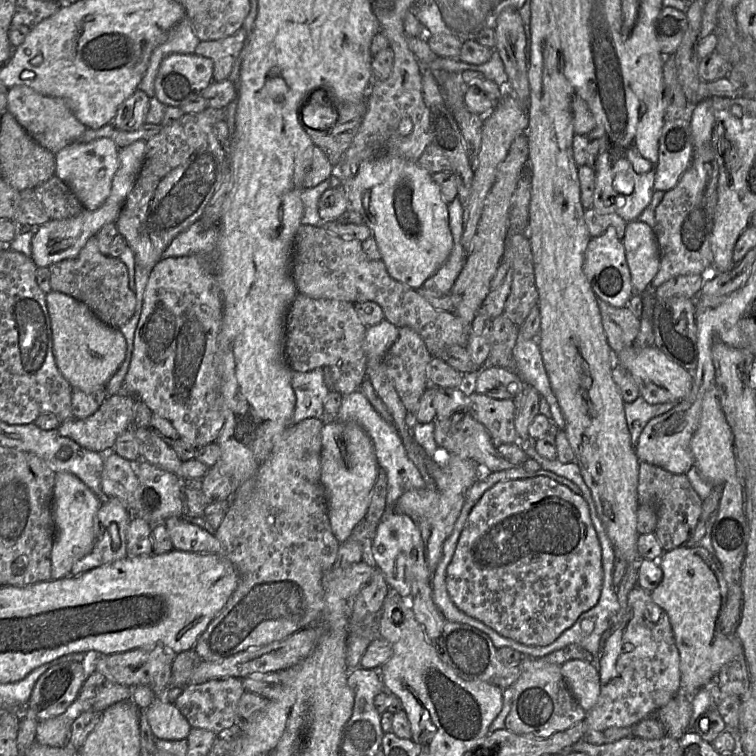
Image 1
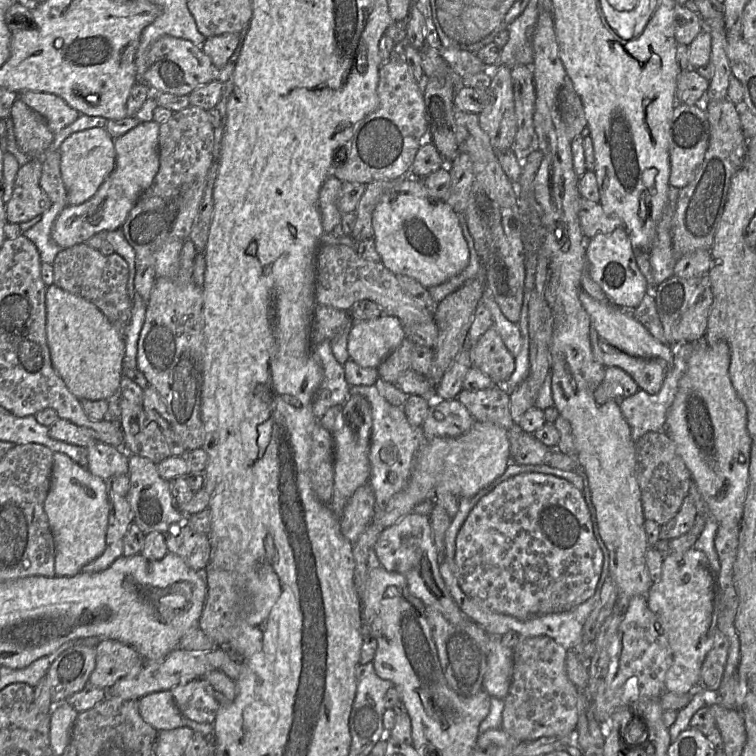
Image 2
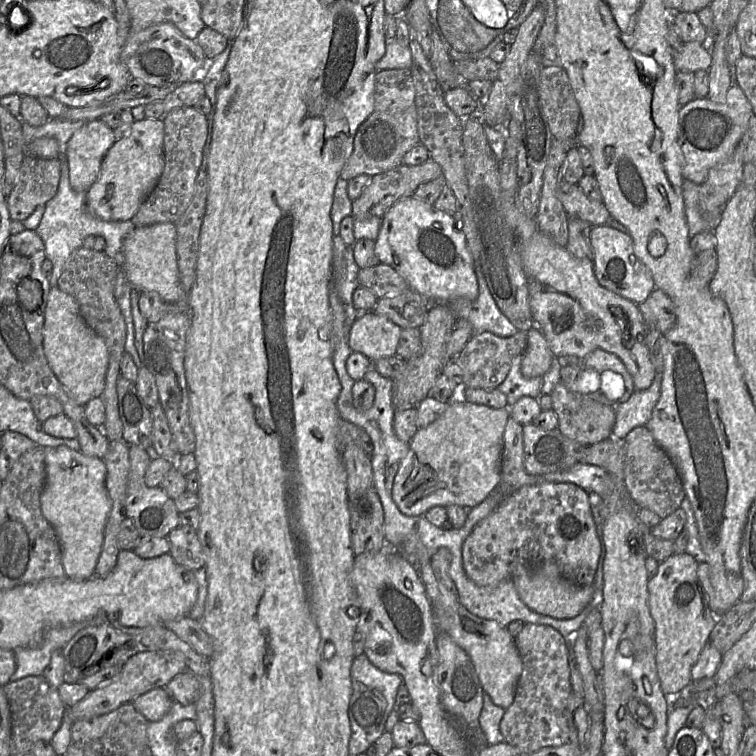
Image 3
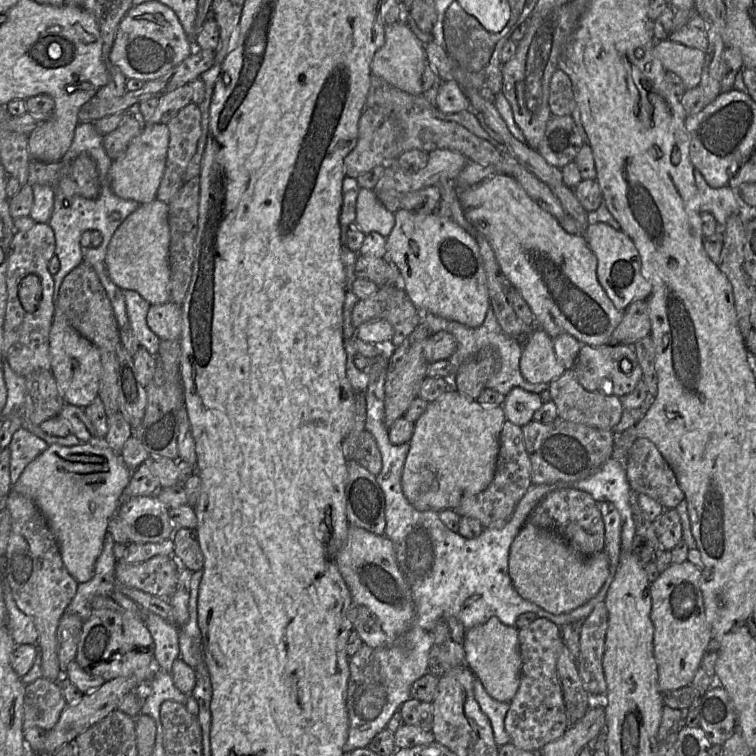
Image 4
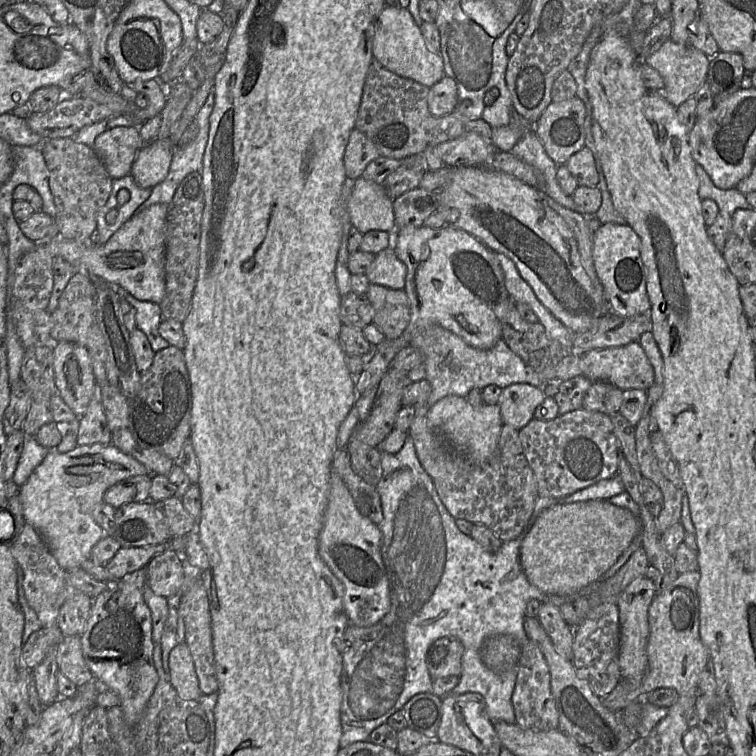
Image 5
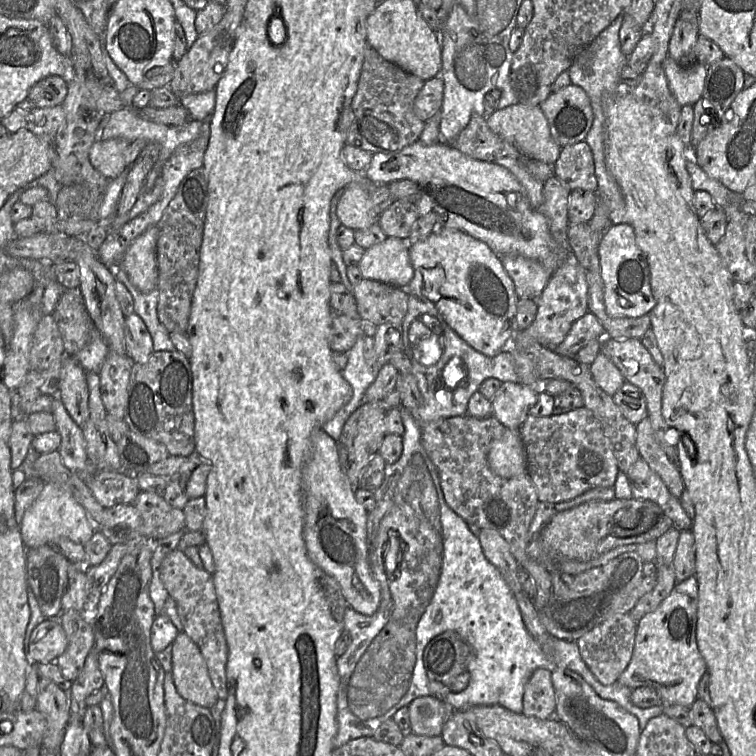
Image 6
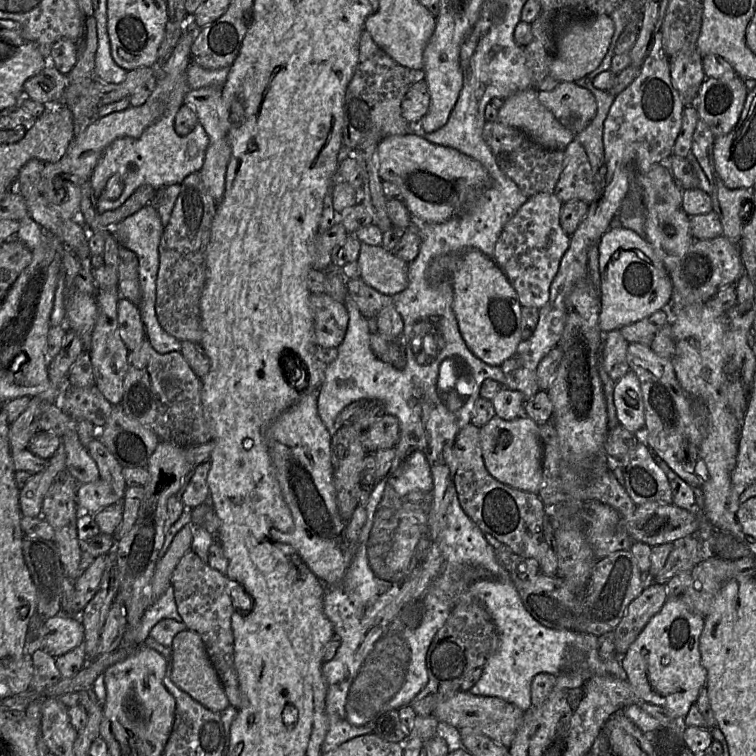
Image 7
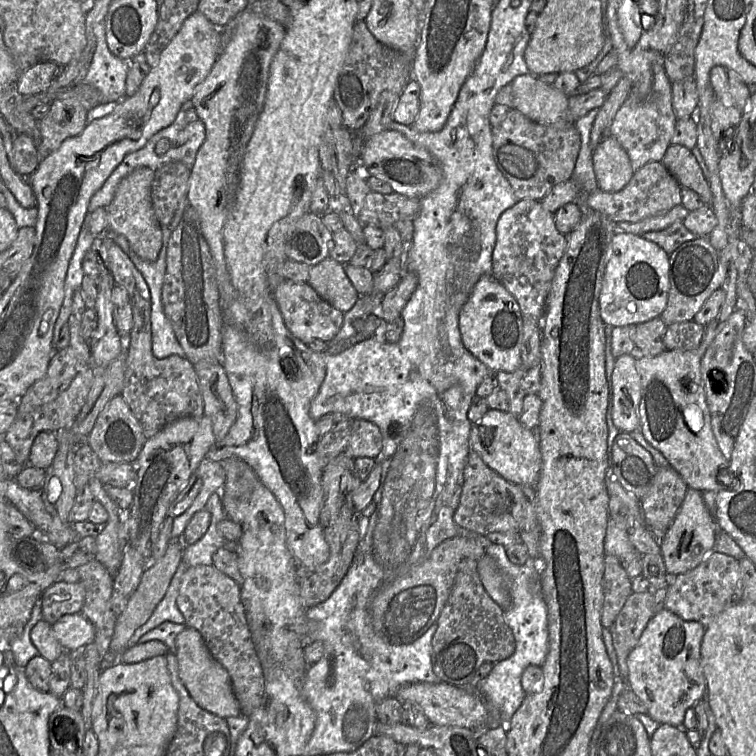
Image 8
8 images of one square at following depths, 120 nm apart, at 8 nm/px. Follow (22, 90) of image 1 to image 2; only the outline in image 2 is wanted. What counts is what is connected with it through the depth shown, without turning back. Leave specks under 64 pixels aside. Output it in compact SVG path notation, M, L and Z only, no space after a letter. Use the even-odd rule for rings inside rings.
M24 91L18 98L40 114L54 134L73 123L79 116L63 99L51 93Z

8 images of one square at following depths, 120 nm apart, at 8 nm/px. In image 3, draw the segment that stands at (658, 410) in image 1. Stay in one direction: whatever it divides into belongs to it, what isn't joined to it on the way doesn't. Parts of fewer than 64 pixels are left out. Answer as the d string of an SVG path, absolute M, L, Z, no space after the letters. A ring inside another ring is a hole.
M663 370L657 372L649 388L635 390L629 399L615 407L616 422L612 436L624 439L634 428L645 426L661 394Z

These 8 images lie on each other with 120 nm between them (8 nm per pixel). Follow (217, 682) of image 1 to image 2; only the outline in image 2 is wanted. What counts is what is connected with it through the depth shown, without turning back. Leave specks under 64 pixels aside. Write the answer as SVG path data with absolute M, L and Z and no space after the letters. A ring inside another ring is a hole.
M197 678L171 689L180 712L198 723L214 723L221 706L216 692L204 678Z

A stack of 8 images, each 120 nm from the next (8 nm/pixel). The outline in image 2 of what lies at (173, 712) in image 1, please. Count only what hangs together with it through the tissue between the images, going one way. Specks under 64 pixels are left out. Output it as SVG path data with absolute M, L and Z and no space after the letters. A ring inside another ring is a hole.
M171 690L158 691L138 700L139 712L145 722L158 732L183 727L184 715L177 707Z

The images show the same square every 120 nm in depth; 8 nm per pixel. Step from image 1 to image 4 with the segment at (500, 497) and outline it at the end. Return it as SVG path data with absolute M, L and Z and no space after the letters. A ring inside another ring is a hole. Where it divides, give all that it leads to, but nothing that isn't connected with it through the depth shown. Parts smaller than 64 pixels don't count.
M564 488L548 493L531 510L526 522L556 533L572 550L582 556L591 556L604 549L604 522L598 502L582 490Z

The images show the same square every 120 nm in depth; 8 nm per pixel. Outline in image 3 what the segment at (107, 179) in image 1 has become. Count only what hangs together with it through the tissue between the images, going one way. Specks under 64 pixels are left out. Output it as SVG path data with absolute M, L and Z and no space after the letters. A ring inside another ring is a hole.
M101 119L87 122L66 145L69 181L76 192L87 192L100 174L102 161L116 141L112 130Z

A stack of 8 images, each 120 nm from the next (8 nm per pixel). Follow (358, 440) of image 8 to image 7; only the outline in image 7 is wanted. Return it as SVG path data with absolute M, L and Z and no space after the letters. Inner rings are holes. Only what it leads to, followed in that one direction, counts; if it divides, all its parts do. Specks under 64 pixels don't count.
M384 414L364 432L363 445L368 453L392 448L398 441L399 431L398 419L391 414Z

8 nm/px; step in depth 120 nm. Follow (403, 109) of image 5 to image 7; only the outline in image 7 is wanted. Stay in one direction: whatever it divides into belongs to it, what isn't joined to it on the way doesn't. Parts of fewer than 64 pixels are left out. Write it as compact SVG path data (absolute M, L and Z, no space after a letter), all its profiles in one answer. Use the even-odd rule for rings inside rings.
M364 29L360 37L358 64L345 93L342 127L344 149L354 150L368 137L383 140L393 135L412 133L417 126L410 125L403 117L401 103L407 91L424 78L423 69L410 69L395 62Z

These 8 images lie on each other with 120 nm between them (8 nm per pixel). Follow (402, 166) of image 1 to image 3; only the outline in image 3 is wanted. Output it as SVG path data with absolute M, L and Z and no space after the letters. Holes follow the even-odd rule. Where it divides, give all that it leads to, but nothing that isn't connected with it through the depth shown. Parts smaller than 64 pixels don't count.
M412 196L397 201L382 217L374 250L380 263L392 267L403 277L409 288L426 299L446 302L455 298L475 300L478 296L478 281L474 261L468 250L465 234L456 226L453 214L440 211L433 205Z

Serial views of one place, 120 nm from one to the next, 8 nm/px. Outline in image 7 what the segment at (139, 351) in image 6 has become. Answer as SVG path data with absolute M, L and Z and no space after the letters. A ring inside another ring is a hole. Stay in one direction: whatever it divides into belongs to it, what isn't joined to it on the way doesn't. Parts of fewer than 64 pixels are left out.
M127 298L118 304L120 335L129 351L136 349L145 339L146 330L139 307Z

